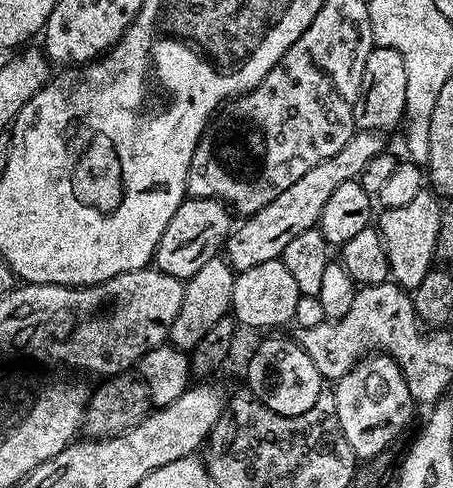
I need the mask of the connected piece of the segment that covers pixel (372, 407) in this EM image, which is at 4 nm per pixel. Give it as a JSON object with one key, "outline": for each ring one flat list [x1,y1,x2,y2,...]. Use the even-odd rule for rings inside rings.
{"outline":[[388,354,368,355,350,369,340,381,334,382,337,403,337,423,341,423,343,438,356,458,370,459,386,450,390,441,411,421,413,402,399,364]]}

